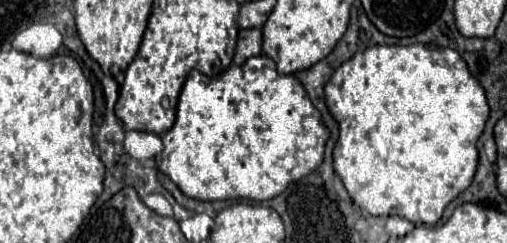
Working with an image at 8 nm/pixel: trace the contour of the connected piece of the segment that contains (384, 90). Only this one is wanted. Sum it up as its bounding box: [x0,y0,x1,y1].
[324,45,490,225]

